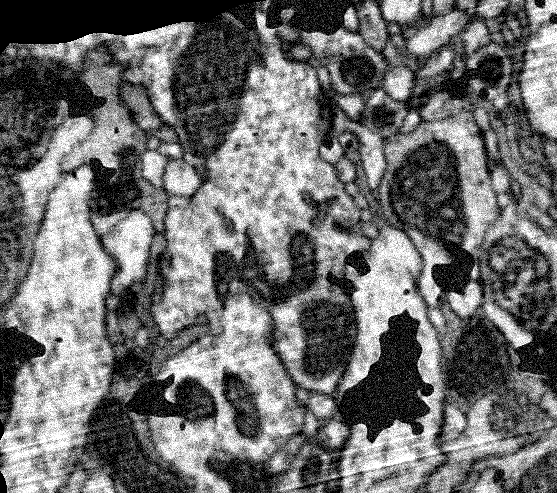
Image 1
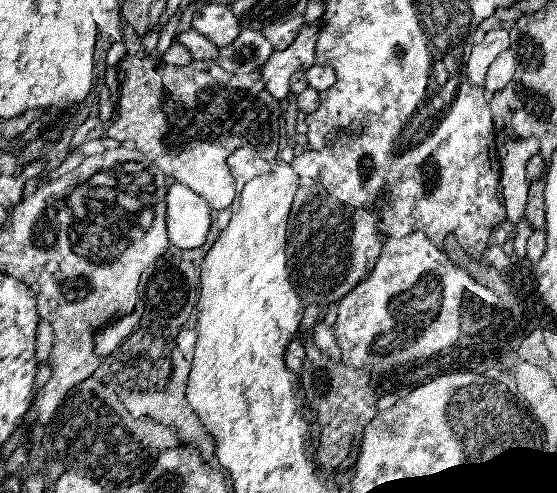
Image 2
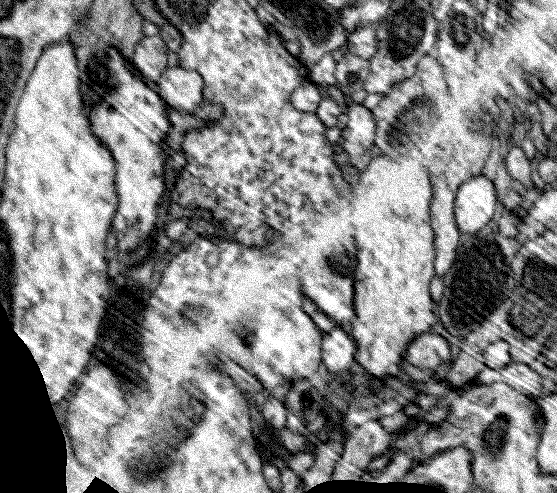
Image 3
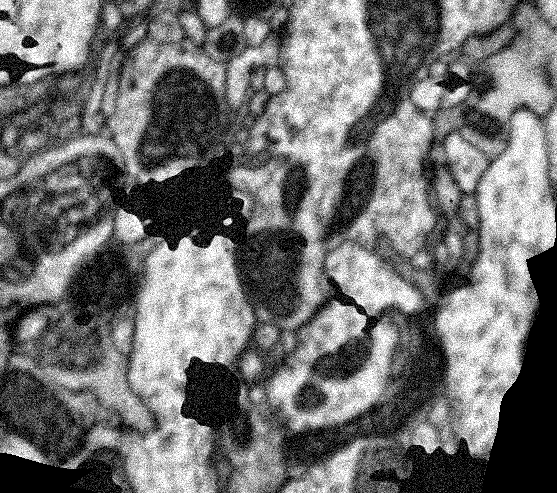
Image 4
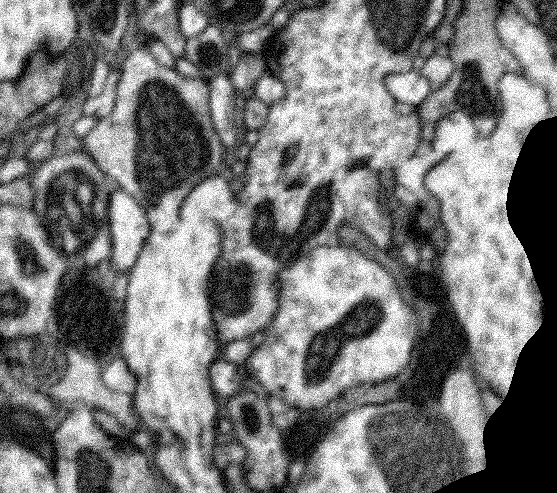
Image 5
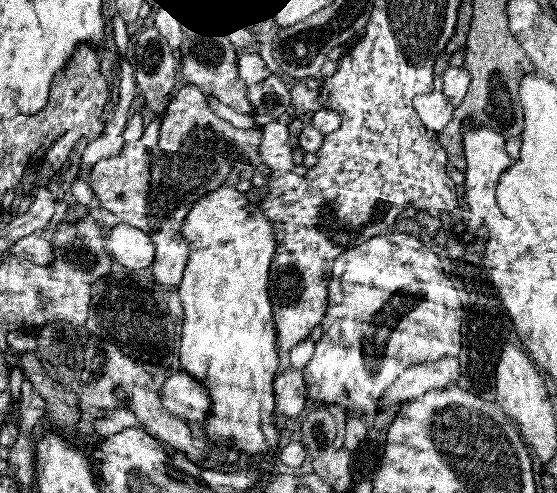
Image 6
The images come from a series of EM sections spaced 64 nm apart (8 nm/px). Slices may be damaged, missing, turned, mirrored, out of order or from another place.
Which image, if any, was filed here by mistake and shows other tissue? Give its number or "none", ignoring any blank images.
none

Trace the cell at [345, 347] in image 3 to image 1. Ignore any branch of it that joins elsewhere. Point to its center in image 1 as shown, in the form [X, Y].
[334, 437]

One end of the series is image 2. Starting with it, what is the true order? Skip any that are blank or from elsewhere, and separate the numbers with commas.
2, 4, 1, 5, 6, 3

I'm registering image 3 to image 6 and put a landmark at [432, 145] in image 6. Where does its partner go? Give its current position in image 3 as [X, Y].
[189, 127]

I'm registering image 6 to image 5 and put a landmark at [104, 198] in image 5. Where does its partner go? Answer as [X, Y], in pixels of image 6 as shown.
[112, 238]

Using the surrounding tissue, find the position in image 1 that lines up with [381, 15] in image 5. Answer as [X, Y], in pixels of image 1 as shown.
[225, 106]

